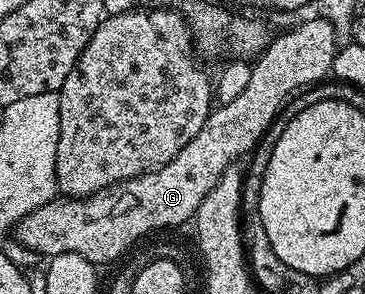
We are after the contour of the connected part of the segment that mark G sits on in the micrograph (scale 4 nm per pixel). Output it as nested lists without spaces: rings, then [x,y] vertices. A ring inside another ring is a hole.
[[[311,18],[284,34],[276,33],[270,44],[263,49],[263,53],[254,59],[249,84],[242,93],[228,103],[216,105],[205,120],[201,132],[197,132],[197,136],[193,136],[193,140],[189,140],[189,144],[185,144],[185,148],[181,148],[181,152],[177,152],[177,156],[169,160],[169,164],[120,182],[117,186],[110,186],[100,194],[90,194],[88,198],[52,198],[20,220],[17,227],[18,245],[30,253],[32,250],[35,254],[47,254],[48,259],[56,258],[59,254],[76,254],[85,256],[85,260],[90,262],[102,264],[117,261],[138,238],[143,238],[154,230],[163,230],[166,226],[182,227],[190,223],[201,208],[201,200],[205,200],[213,184],[217,184],[223,173],[236,165],[235,161],[242,154],[243,157],[250,155],[287,99],[308,86],[324,81],[332,73],[337,43],[335,44],[335,26],[330,22],[332,19],[327,18]]]

